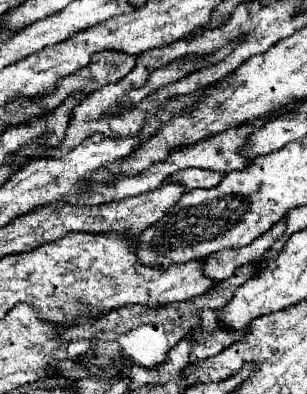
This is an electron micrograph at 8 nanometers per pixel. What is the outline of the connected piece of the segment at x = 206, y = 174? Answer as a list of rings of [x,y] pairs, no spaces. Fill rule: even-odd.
[[[184,170],[178,174],[172,174],[166,182],[176,182],[180,186],[186,186],[186,190],[194,188],[214,188],[220,184],[224,174],[214,174],[212,170]]]

